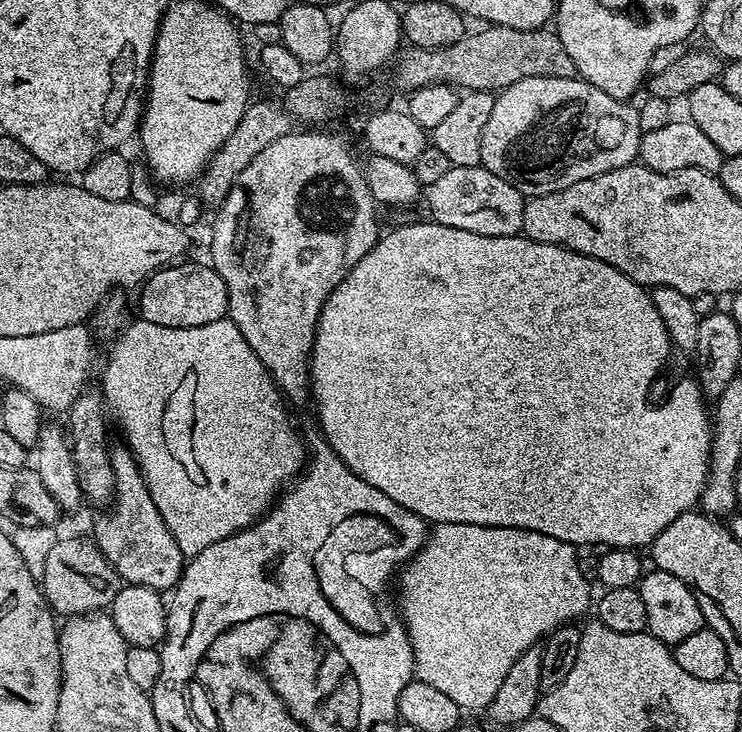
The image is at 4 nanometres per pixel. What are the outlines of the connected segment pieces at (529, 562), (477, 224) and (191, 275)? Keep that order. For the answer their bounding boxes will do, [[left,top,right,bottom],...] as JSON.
[[398,524,584,710],[426,166,525,236],[139,262,227,328]]

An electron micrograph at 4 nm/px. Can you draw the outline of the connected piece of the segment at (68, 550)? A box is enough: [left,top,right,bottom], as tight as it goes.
[42,536,122,618]

